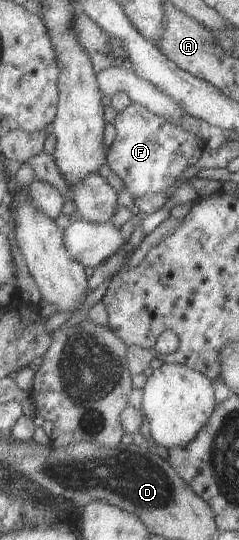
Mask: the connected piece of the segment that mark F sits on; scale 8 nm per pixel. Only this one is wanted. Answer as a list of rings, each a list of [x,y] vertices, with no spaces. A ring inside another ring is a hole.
[[[132,101],[126,108],[116,112],[112,124],[116,134],[106,150],[106,164],[122,180],[124,191],[132,198],[167,190],[178,180],[181,172],[195,165],[205,152],[203,142],[197,136]]]

